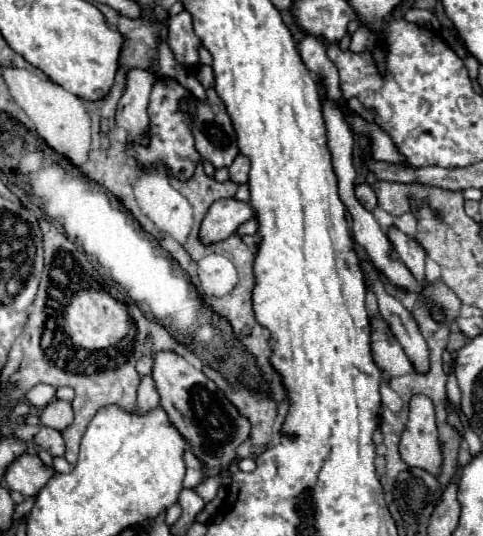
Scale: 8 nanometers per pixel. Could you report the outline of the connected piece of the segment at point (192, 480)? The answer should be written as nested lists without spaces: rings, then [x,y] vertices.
[[[187,449],[187,453],[185,453],[185,461],[187,461],[187,473],[185,473],[183,485],[185,485],[187,489],[195,489],[197,485],[201,485],[201,483],[205,481],[205,473],[203,473],[205,465],[203,465],[189,449]]]

